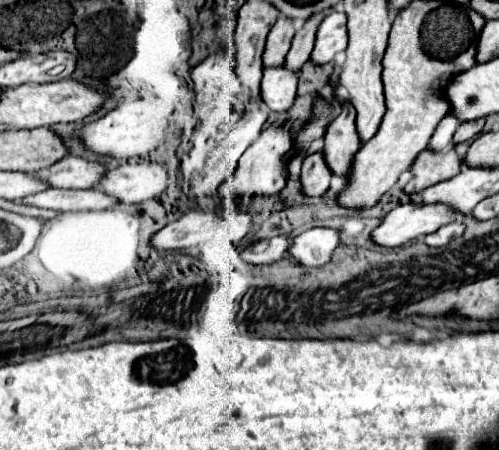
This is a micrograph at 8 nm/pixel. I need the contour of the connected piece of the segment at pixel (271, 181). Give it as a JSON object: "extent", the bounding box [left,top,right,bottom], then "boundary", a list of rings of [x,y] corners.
{"extent":[232,123,294,199],"boundary":[[[276,123],[270,129],[266,129],[258,137],[258,141],[252,143],[246,149],[246,153],[242,155],[242,159],[238,163],[236,179],[232,181],[232,187],[234,187],[234,191],[246,191],[248,195],[236,195],[238,199],[244,199],[244,197],[270,197],[270,195],[276,195],[284,187],[284,183],[286,183],[284,171],[288,169],[288,163],[290,163],[288,153],[292,149],[292,139],[294,137],[282,127],[282,123]]]}

